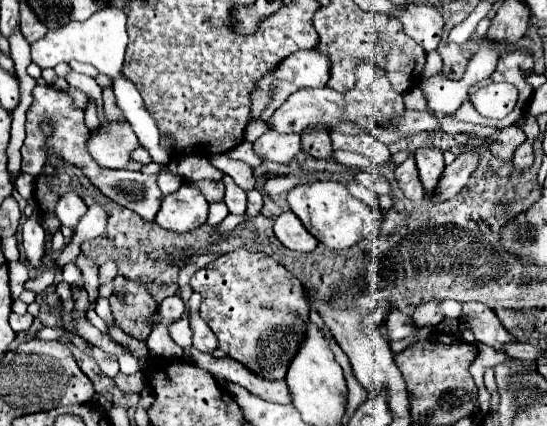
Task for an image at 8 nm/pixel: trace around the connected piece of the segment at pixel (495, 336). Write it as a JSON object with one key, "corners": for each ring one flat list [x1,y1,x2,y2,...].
{"corners":[[476,301,463,302,462,310,459,323,475,334,477,342,491,346,497,352,503,352,505,344,515,342,515,338,503,328,497,314,489,306]]}

